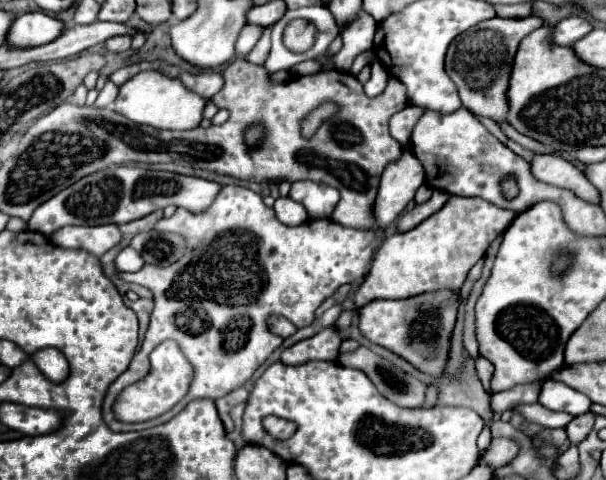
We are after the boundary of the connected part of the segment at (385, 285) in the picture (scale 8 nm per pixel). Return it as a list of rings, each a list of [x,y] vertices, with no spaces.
[[[449,198],[437,214],[429,216],[413,230],[393,234],[383,240],[375,252],[371,272],[365,276],[365,282],[355,294],[357,308],[363,308],[377,298],[407,298],[437,288],[459,290],[467,272],[485,256],[491,240],[499,232],[507,230],[513,218],[513,212],[495,208],[495,204],[483,198]]]

